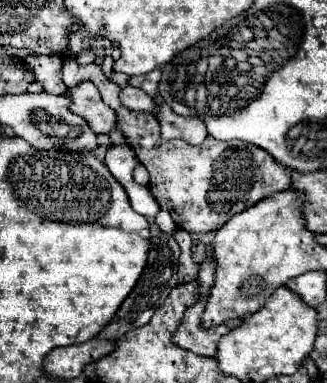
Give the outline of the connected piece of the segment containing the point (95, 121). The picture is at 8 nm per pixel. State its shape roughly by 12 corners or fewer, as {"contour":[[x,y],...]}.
{"contour":[[94,84],[66,92],[72,112],[84,116],[96,134],[116,128],[116,112]]}

